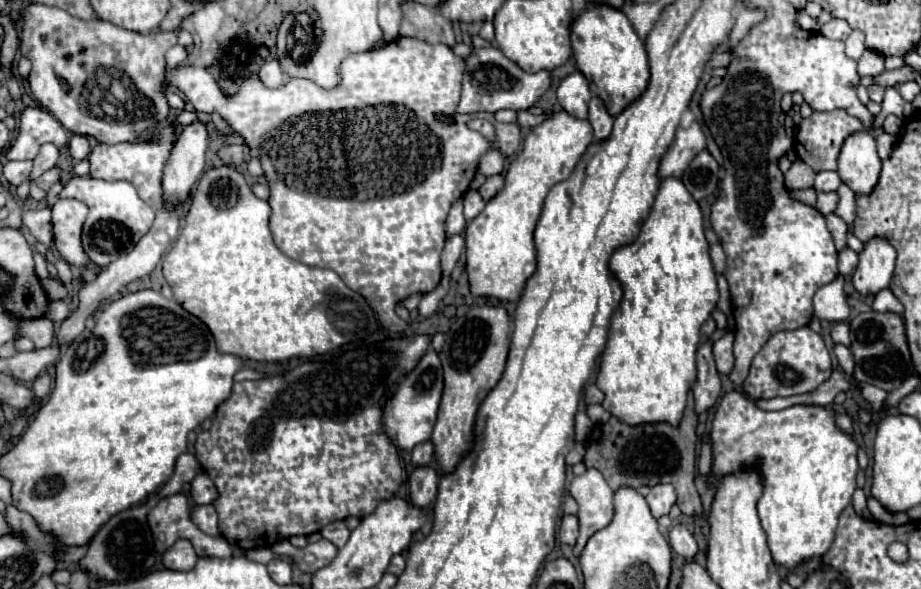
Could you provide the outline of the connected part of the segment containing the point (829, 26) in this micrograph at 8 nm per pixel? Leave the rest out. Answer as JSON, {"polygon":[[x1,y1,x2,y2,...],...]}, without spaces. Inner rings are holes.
{"polygon":[[830,19,828,23,824,23,820,27,820,33,824,37,828,37,828,39,840,39,840,41,844,41,850,35,850,31,852,29,850,29,850,25,844,19]]}

